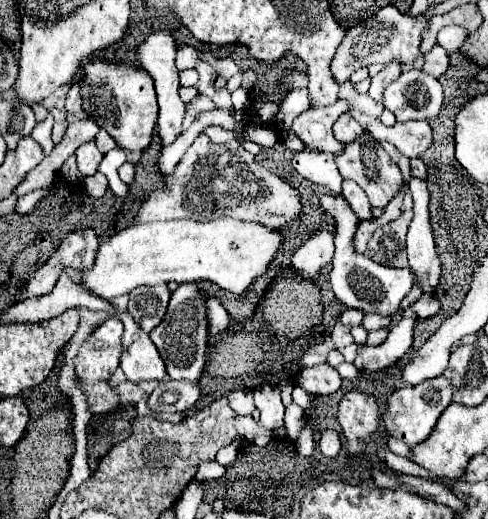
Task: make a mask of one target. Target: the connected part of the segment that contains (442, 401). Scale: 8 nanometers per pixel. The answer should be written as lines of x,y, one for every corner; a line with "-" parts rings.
444,376
426,380
426,382
416,384
416,386
408,386
408,388
396,390
388,398
388,408
384,412
386,430
394,438
398,438
404,444
408,444
410,448
414,448
414,446
418,446
420,442
424,442
432,434
442,410
446,410
446,406
450,402
452,402
452,386
450,386
450,380
446,380

